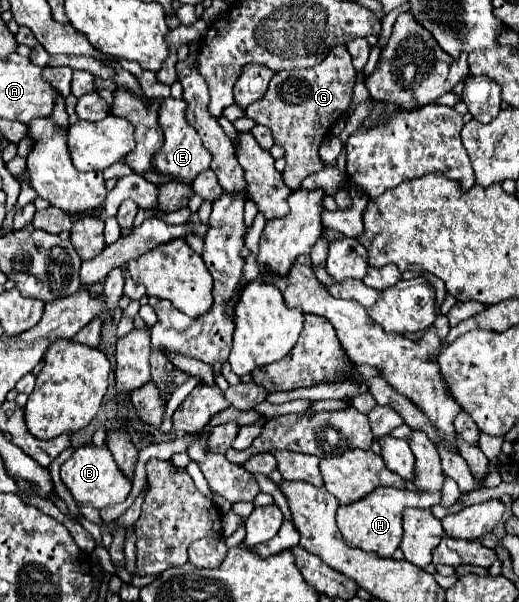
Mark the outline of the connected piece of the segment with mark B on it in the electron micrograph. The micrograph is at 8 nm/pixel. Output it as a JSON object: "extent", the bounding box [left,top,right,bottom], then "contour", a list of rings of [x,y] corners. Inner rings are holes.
{"extent":[61,446,131,510],"contour":[[[79,446],[73,456],[61,466],[61,480],[77,502],[91,502],[97,510],[125,502],[131,492],[131,480],[117,468],[111,452],[105,446]]]}

